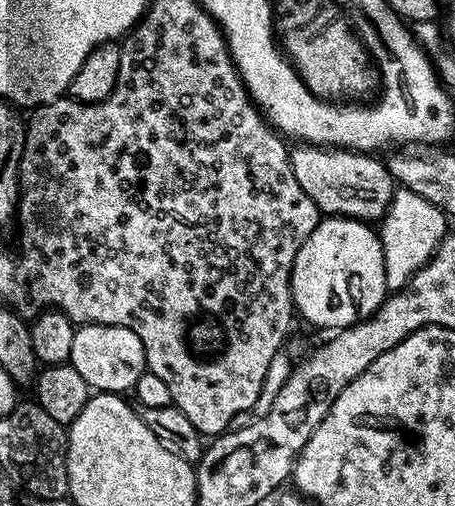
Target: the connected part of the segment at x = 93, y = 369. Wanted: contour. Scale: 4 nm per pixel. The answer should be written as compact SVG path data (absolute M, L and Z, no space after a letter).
M109 324L79 325L74 334L74 346L70 349L70 363L74 370L78 370L78 374L82 374L82 378L86 378L89 389L96 392L131 393L135 389L140 375L146 371L142 338L138 338L138 334L134 334L134 330Z

